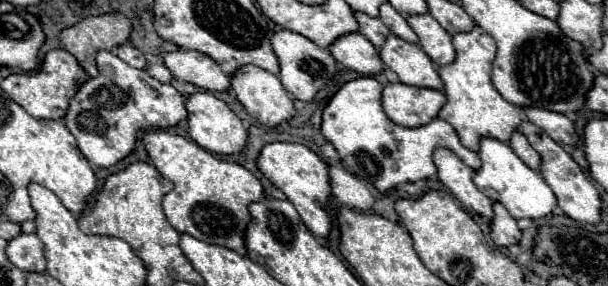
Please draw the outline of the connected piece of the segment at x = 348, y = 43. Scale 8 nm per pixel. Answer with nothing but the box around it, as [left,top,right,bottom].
[329,32,385,76]

